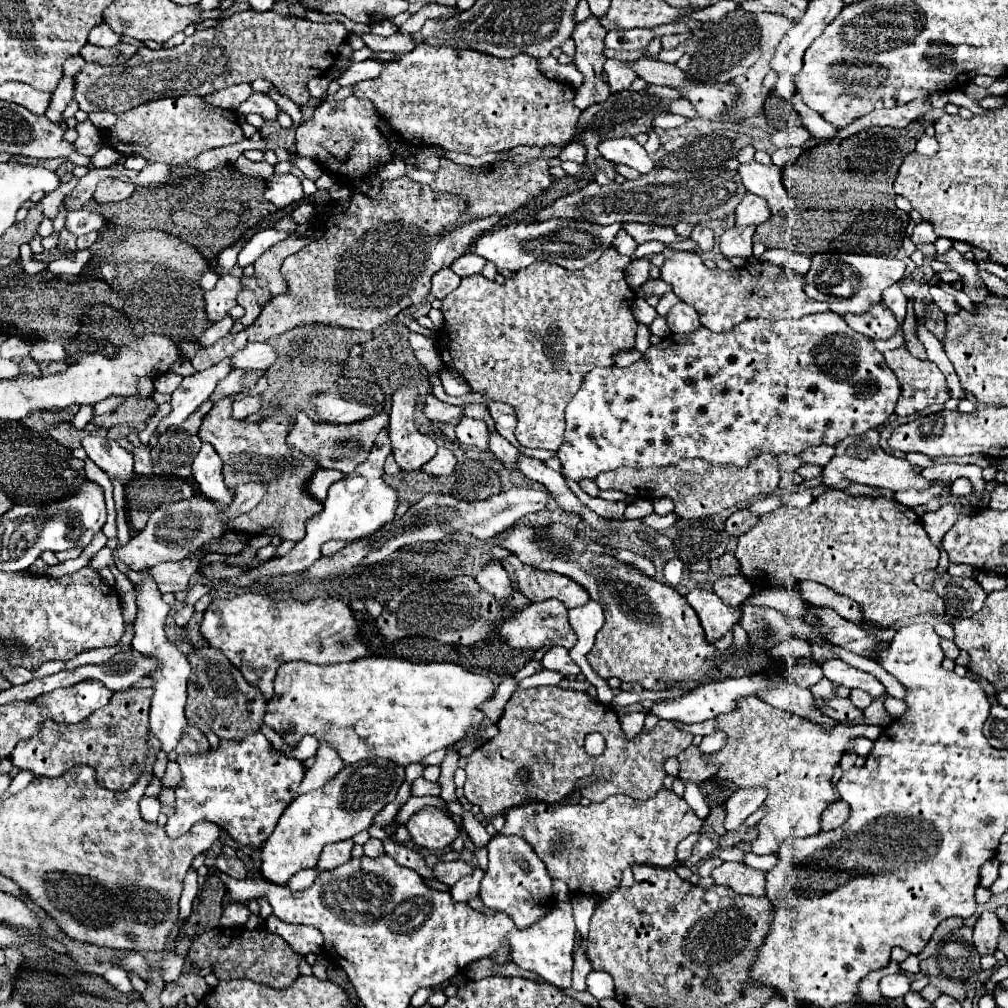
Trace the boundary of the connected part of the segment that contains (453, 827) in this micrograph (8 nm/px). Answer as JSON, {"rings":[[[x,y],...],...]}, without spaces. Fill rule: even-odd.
{"rings":[[[424,807],[406,823],[410,839],[416,847],[444,849],[458,837],[458,825],[436,807]]]}

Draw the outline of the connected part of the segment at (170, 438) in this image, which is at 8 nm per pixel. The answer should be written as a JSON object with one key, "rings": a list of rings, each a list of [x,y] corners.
{"rings":[[[194,411],[182,427],[168,431],[158,439],[152,449],[154,475],[168,475],[186,479],[192,475],[192,461],[200,451],[202,441],[198,439],[198,429],[204,419],[204,411]]]}

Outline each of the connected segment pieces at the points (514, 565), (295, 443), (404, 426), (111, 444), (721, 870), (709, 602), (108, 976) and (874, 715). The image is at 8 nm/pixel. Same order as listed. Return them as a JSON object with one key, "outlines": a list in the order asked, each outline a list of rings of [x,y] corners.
{"outlines":[[[[508,555],[506,559],[500,559],[502,567],[508,571],[510,581],[518,585],[518,591],[530,601],[546,601],[546,599],[558,599],[562,601],[568,609],[584,605],[590,597],[586,591],[574,583],[572,579],[552,573],[552,571],[540,571],[536,567],[530,567],[518,557]]],[[[384,411],[374,415],[374,419],[366,419],[366,423],[352,423],[352,425],[320,425],[320,423],[314,423],[308,415],[298,413],[294,427],[286,437],[286,443],[288,447],[298,449],[306,457],[310,457],[318,467],[338,469],[348,475],[354,471],[356,465],[366,461],[378,431],[382,431],[382,425],[386,423],[388,423],[388,415]]],[[[398,385],[392,395],[390,439],[394,447],[394,459],[404,471],[412,471],[414,465],[424,465],[432,457],[432,449],[436,449],[434,439],[422,435],[414,425],[416,405],[418,389],[412,385]]],[[[88,435],[82,441],[82,447],[88,453],[88,457],[102,471],[106,471],[106,475],[110,479],[118,479],[122,485],[126,485],[134,477],[134,459],[116,441],[110,441],[106,437]]],[[[722,863],[712,871],[712,879],[716,885],[726,885],[738,895],[764,895],[766,873],[760,869],[746,867],[744,863]]],[[[694,589],[686,595],[688,603],[696,611],[708,643],[716,643],[722,639],[736,623],[740,623],[742,609],[740,607],[730,607],[722,603],[722,599],[706,589]]],[[[116,967],[108,969],[108,971],[104,973],[104,979],[106,979],[112,987],[116,987],[118,991],[122,991],[122,993],[132,993],[132,991],[134,991],[134,987],[132,987],[126,971],[122,971],[122,969],[116,969]]],[[[880,697],[868,709],[864,709],[864,715],[860,719],[856,719],[856,721],[852,721],[848,725],[880,725],[882,723],[882,727],[886,727],[890,721],[892,721],[892,717],[886,715],[884,697]]]]}

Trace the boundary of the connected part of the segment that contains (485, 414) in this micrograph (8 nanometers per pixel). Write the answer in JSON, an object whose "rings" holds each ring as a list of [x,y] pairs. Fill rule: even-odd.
{"rings":[[[467,404],[463,406],[463,409],[465,416],[483,420],[486,423],[489,431],[493,431],[496,429],[495,421],[493,420],[488,409],[484,405]]]}

